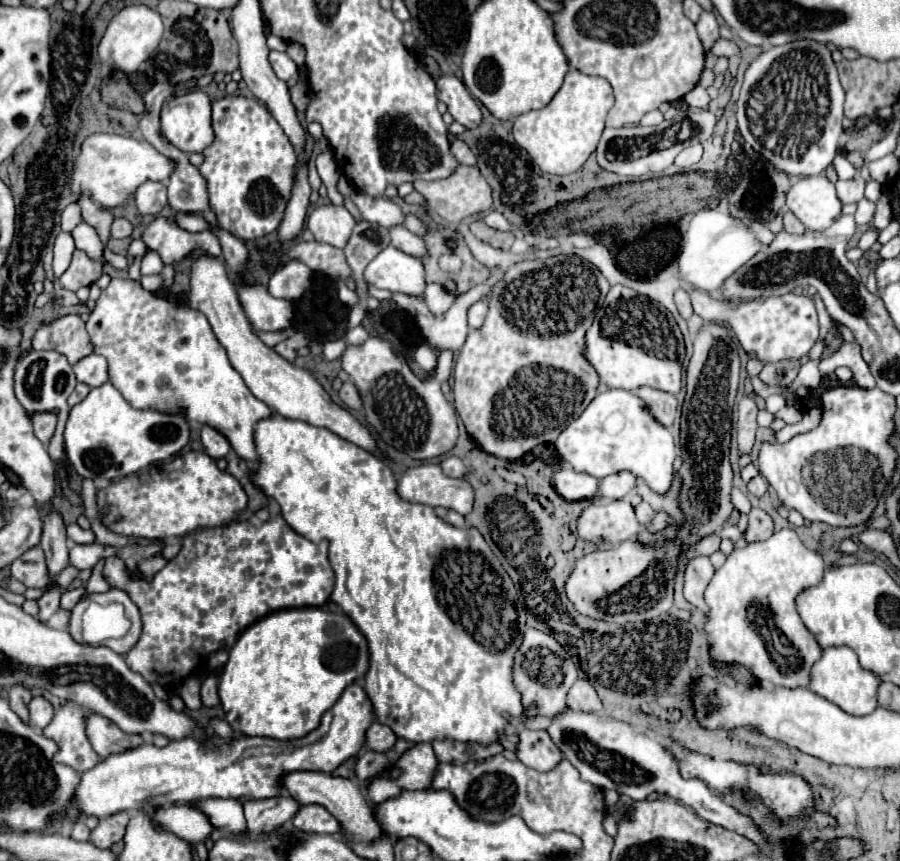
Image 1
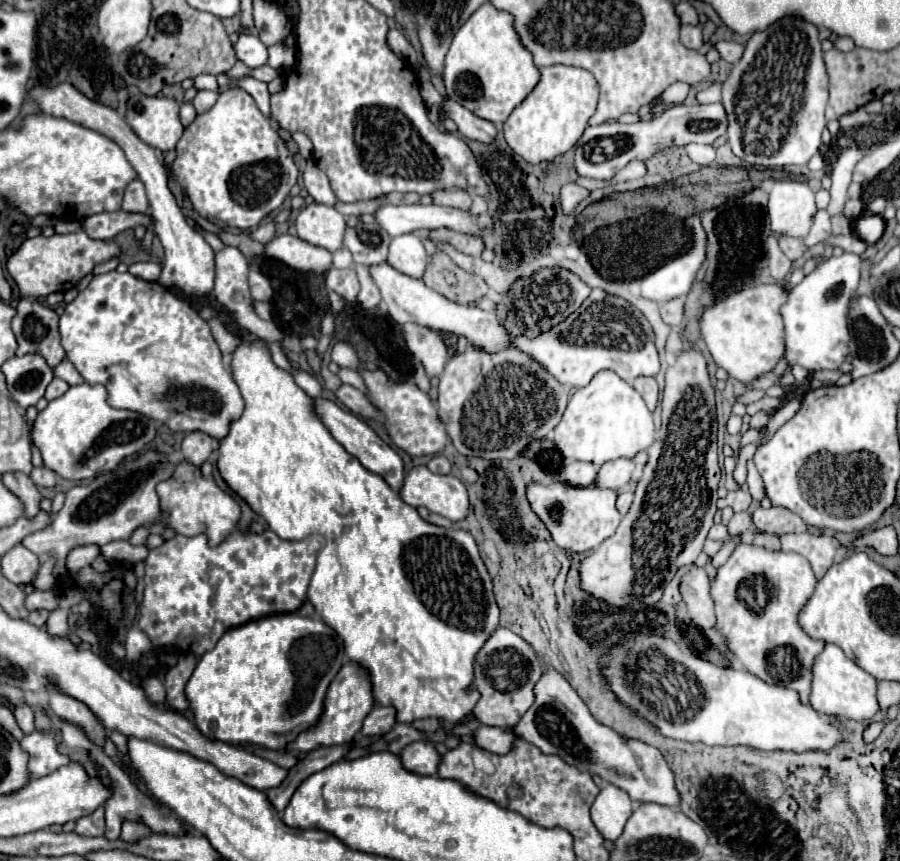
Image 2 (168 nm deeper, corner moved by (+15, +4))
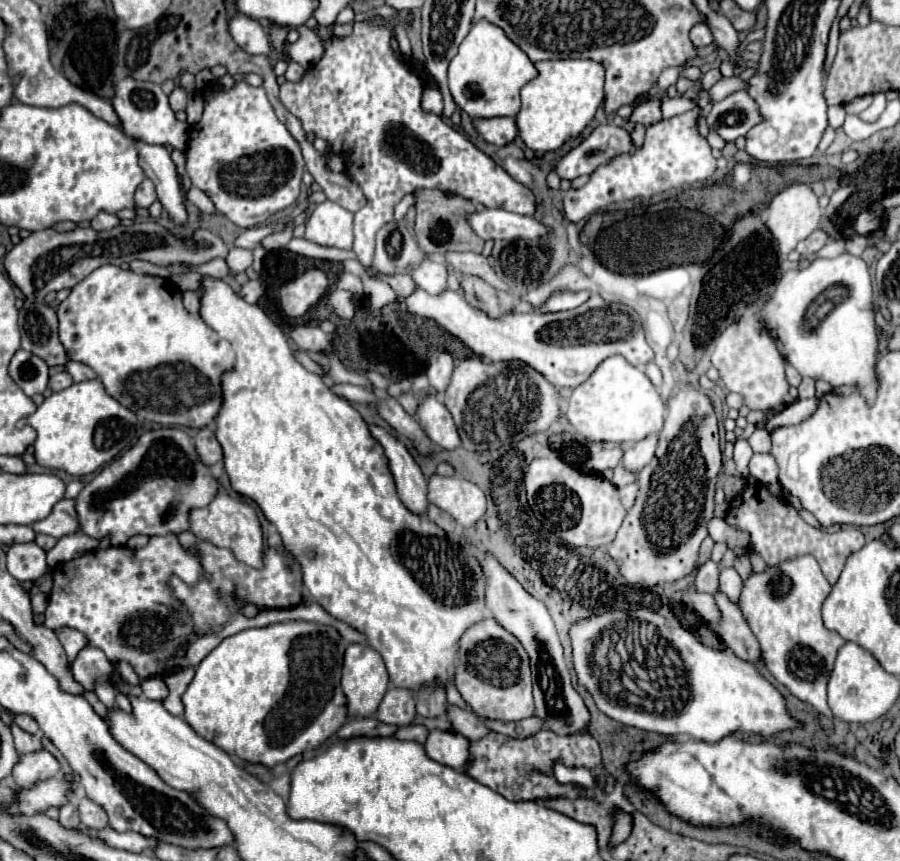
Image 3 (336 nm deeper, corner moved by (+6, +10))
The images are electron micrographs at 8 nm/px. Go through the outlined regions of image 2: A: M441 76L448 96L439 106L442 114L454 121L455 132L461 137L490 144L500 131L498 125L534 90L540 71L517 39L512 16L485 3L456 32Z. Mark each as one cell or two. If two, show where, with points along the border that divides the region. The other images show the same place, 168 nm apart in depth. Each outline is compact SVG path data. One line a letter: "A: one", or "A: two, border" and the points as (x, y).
A: two, border (448, 97), (466, 107), (475, 115), (498, 124)

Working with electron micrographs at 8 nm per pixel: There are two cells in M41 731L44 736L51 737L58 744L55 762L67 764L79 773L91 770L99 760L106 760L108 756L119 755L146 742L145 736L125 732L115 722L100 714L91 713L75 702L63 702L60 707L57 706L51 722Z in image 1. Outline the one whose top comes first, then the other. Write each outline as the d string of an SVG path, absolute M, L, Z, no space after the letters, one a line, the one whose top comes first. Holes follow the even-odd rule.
M63 702L55 708L49 725L41 729L44 736L51 737L58 744L55 762L67 764L79 773L91 770L99 761L86 734L86 722L90 714L89 710L75 702Z
M95 713L87 718L86 734L99 760L106 760L108 756L119 755L146 742L145 736L125 732L115 722Z

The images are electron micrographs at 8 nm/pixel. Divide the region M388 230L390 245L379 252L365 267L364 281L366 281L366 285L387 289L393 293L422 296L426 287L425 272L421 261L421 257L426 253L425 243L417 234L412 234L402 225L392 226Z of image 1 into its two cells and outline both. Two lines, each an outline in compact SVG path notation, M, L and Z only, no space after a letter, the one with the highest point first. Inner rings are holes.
M395 225L388 228L390 236L390 245L395 246L398 250L401 250L410 256L415 256L417 259L421 259L426 253L425 243L417 236L412 234L402 225Z
M387 245L365 267L364 281L374 288L415 296L422 296L426 287L421 259L392 245Z

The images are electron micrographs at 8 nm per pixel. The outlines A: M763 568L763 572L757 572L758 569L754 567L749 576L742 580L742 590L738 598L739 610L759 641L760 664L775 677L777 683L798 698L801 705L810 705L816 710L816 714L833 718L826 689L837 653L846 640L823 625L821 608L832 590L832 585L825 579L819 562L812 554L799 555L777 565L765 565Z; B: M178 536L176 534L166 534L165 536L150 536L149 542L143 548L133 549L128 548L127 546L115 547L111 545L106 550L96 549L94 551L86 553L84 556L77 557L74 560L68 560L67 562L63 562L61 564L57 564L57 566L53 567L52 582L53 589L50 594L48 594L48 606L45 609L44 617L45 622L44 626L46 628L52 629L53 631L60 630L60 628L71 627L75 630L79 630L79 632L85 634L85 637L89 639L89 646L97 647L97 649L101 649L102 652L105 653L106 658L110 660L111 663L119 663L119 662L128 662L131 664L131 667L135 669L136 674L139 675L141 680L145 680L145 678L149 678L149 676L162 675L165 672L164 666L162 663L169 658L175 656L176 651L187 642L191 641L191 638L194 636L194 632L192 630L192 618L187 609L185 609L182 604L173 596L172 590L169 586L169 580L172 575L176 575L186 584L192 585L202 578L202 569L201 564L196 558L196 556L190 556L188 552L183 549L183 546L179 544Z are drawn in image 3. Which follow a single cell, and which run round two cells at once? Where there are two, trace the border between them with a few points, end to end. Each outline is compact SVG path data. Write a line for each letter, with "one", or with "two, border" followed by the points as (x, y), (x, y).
A: one
B: one

